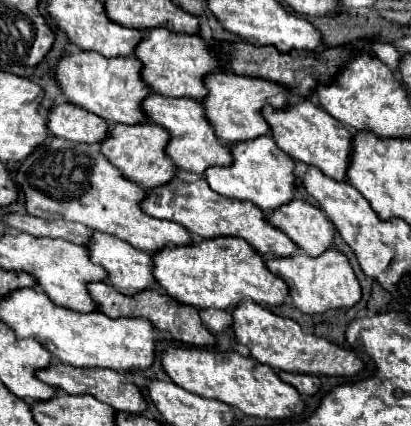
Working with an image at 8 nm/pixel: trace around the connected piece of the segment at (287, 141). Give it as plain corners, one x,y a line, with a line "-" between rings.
306,99
304,103
292,105
288,109
280,109
280,111
272,111
270,107
266,107
264,115
272,127
272,135
276,139
276,145
284,153
288,153
296,161
318,167
324,175
328,175
332,179
348,181
346,171
350,165
348,163
350,155
352,155
352,139
356,135
354,129
336,121
326,111
314,107
310,99

